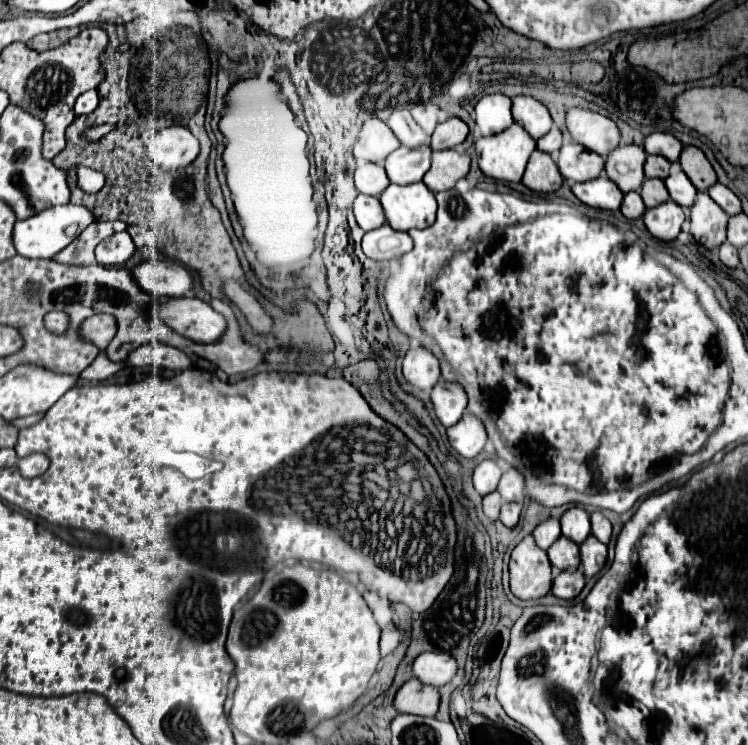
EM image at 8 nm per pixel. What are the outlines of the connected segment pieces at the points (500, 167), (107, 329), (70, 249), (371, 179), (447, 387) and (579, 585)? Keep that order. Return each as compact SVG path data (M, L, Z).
M513 124L501 134L483 136L477 140L479 168L485 176L505 182L521 182L527 160L535 150L535 140Z
M109 314L91 316L91 318L87 318L87 320L81 324L81 328L79 328L79 336L81 336L85 342L97 346L99 350L105 350L105 348L107 348L107 344L109 344L111 338L115 336L115 332L117 332L117 322L115 322L115 318L109 316Z
M99 222L99 224L91 224L87 226L87 230L77 236L77 240L73 240L71 244L65 247L55 256L55 260L63 262L63 264L77 264L77 266L87 266L87 264L95 264L95 246L113 236L115 232L125 230L127 224L125 222Z
M373 162L361 164L355 170L355 186L361 194L369 194L369 196L381 196L381 192L389 186L389 178L385 174L385 168Z
M439 380L431 390L431 400L435 406L437 418L447 428L459 422L459 418L463 416L463 410L467 408L467 392L459 382Z
M567 570L567 572L559 572L553 580L553 588L551 592L557 596L557 598L563 598L563 600L573 600L585 586L585 576L579 572L579 570Z

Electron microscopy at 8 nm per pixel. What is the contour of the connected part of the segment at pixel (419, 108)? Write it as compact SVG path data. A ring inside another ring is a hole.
M413 104L411 106L411 114L413 118L417 120L417 124L427 132L427 134L433 134L435 126L439 124L439 106L435 104Z

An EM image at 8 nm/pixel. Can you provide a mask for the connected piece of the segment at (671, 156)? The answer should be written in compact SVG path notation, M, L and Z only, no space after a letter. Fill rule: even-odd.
M655 132L651 136L645 138L645 152L647 154L659 154L665 156L669 162L677 162L679 160L679 152L685 146L671 134L663 134L663 132Z

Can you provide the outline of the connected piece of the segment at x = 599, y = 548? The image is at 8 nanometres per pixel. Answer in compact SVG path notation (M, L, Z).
M591 534L583 544L581 544L581 566L583 566L583 574L587 578L595 576L607 560L607 546L599 540L595 540L595 536Z

